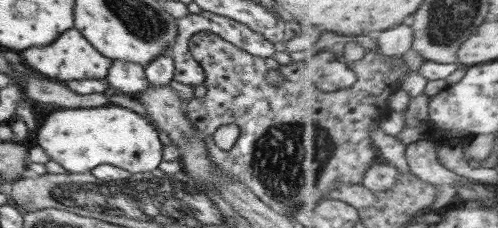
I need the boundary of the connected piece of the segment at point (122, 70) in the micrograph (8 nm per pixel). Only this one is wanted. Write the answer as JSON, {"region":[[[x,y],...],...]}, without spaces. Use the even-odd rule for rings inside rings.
{"region":[[[112,60],[107,81],[111,87],[117,91],[136,96],[148,86],[148,79],[141,64],[125,62],[121,60]]]}

